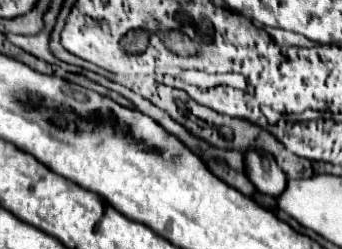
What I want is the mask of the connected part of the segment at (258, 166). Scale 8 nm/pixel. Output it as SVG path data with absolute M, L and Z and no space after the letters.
M251 152L245 154L245 162L247 178L255 184L259 192L271 198L279 198L279 194L283 194L283 190L287 188L287 178L273 158L269 158L267 154Z

